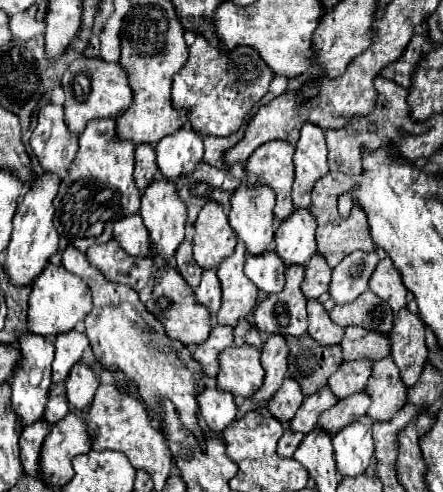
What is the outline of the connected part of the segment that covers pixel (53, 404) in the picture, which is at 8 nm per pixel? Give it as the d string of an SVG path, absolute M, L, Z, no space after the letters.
M53 384L49 388L49 404L45 406L45 420L53 426L59 420L63 420L63 416L69 412L67 406L67 398L65 398L65 384Z

